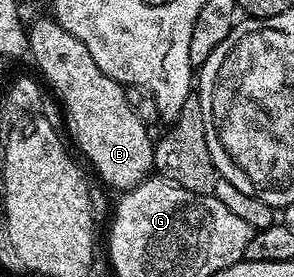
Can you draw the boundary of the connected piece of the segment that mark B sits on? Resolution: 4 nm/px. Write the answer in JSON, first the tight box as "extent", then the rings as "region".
{"extent":[27,18,154,190],"region":[[[55,18],[48,20],[36,20],[27,29],[28,52],[36,59],[36,64],[40,67],[43,83],[64,103],[64,116],[72,120],[72,132],[76,135],[76,144],[80,147],[80,152],[92,163],[92,168],[109,184],[112,188],[127,190],[136,184],[147,180],[153,171],[152,149],[154,147],[153,137],[148,137],[148,128],[144,125],[144,120],[132,109],[132,104],[128,101],[125,85],[119,84],[114,78],[102,74],[98,70],[98,62],[90,58],[90,50],[70,34],[70,30],[62,30],[58,26]]]}

